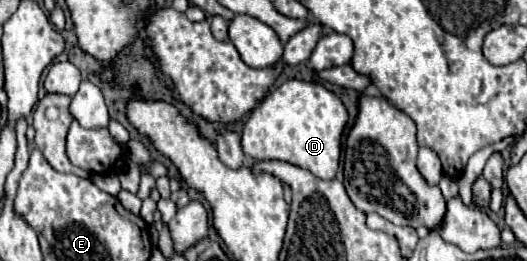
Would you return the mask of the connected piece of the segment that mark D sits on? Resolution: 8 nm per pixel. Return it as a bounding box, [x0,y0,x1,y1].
[241,79,347,179]

